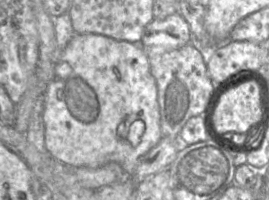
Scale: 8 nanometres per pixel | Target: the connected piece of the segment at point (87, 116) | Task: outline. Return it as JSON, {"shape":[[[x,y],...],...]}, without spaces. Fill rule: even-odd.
{"shape":[[[75,34],[55,65],[54,74],[46,87],[43,113],[48,153],[70,167],[98,168],[116,162],[131,176],[139,160],[163,138],[157,83],[142,46],[99,34]]]}

